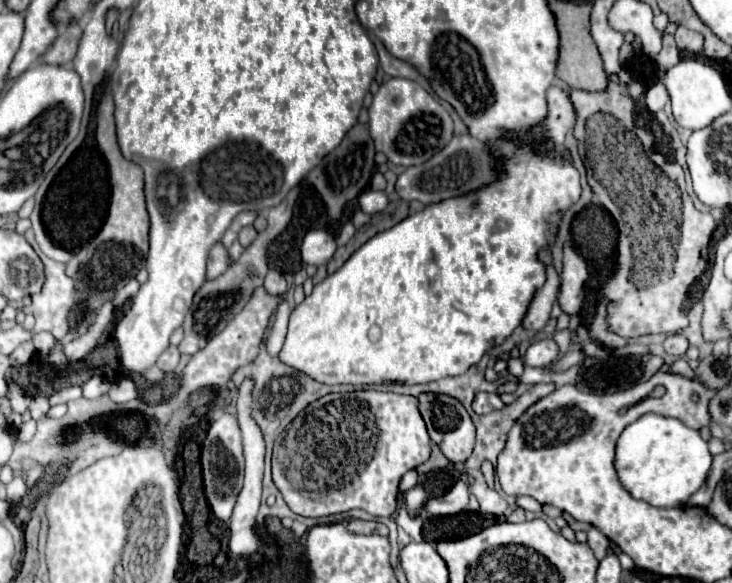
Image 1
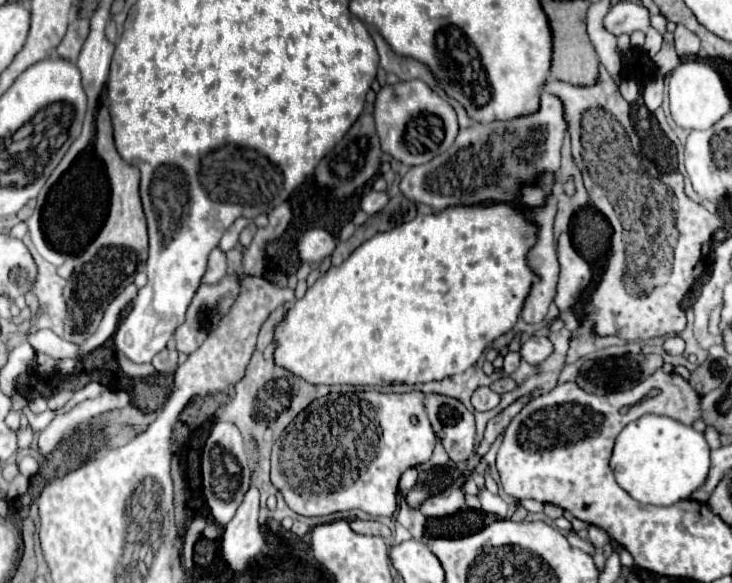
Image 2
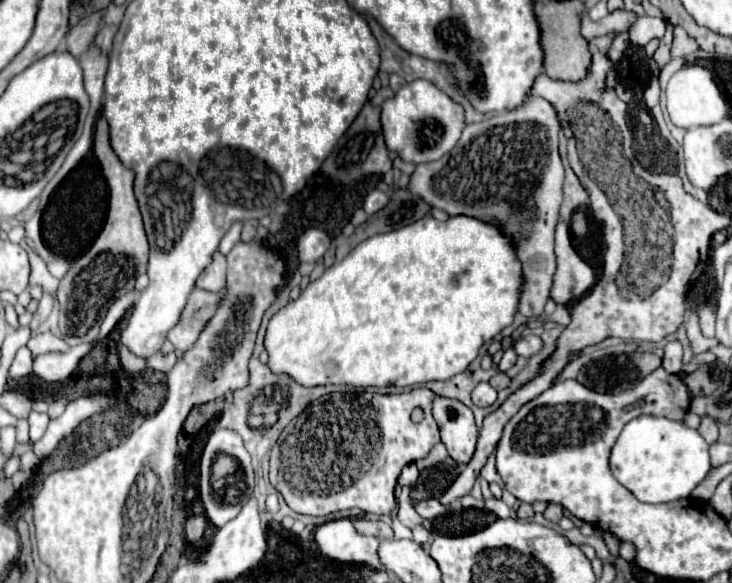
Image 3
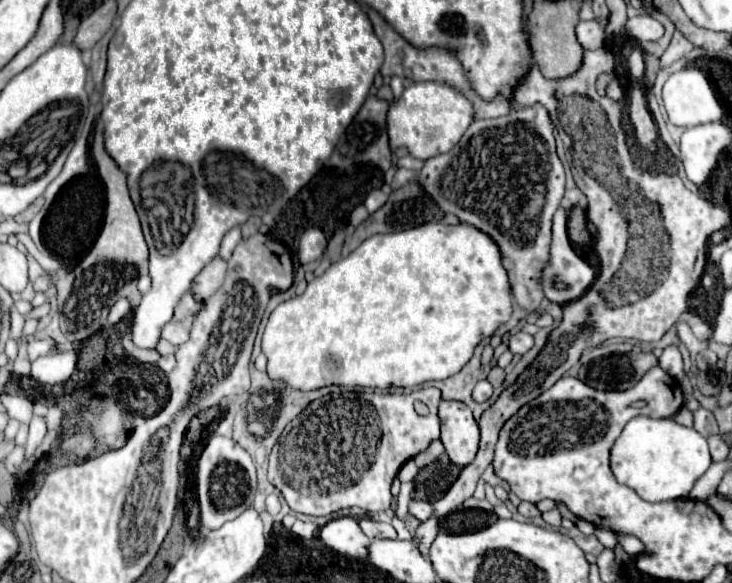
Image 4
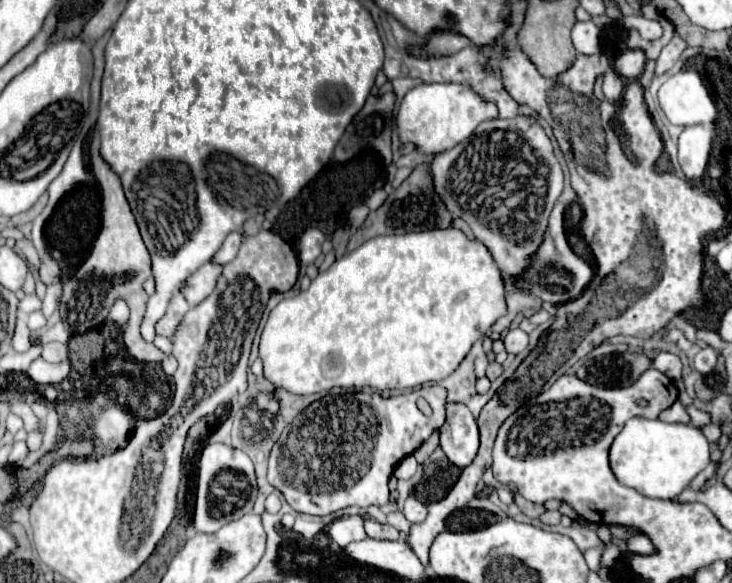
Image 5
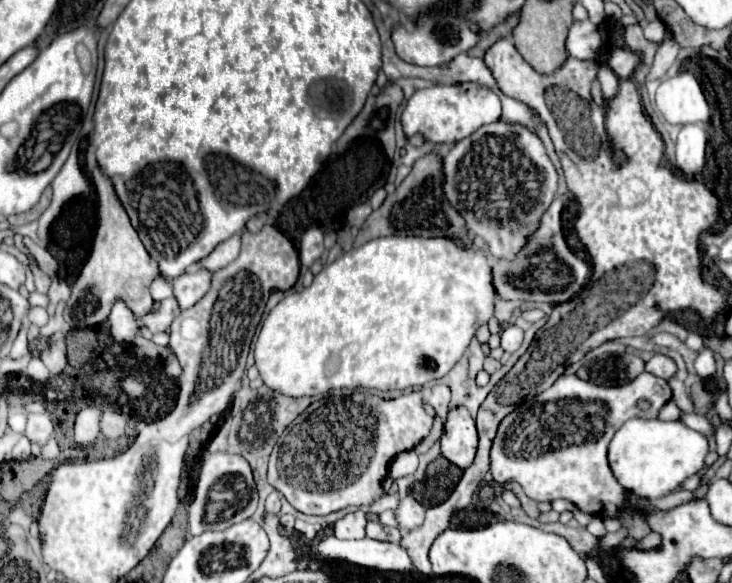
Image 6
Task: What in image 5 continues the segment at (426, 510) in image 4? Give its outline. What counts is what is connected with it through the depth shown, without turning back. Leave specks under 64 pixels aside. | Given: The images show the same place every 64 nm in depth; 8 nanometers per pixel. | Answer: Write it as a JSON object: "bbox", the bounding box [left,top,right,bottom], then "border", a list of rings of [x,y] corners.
{"bbox":[402,498,426,524],"border":[[[408,498],[404,502],[404,510],[402,510],[404,518],[410,522],[410,524],[416,524],[416,522],[422,522],[426,518],[426,506],[416,500],[416,498]]]}

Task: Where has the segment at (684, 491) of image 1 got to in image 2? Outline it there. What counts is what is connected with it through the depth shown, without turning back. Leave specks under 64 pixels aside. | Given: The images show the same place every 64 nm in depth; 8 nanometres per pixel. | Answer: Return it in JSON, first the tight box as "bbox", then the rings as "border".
{"bbox":[610,414,710,506],"border":[[[644,414],[624,426],[616,438],[610,458],[616,482],[638,502],[654,506],[672,506],[698,490],[710,468],[710,448],[700,432],[668,416]]]}

